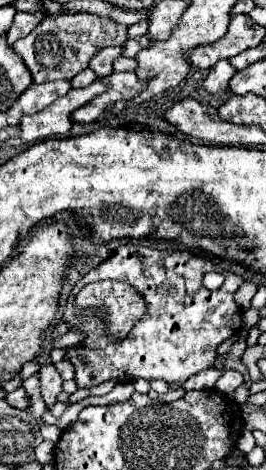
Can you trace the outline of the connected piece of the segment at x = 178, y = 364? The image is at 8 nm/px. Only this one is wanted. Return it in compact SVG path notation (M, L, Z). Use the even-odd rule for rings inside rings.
M125 244L119 246L113 256L101 262L97 268L89 270L71 290L67 298L63 322L75 332L83 332L85 340L75 348L65 350L65 360L75 368L75 382L79 388L91 388L107 380L133 382L137 378L145 380L165 380L167 384L185 382L201 370L213 366L217 358L217 346L241 330L241 310L235 304L235 290L243 284L243 278L231 272L225 274L225 282L217 290L203 286L203 276L207 272L219 272L219 266L205 256L189 252L159 252L145 246ZM99 280L121 280L133 286L145 300L147 312L133 326L123 342L111 342L105 336L106 324L96 320L93 313L76 317L73 314L75 296L81 286Z

